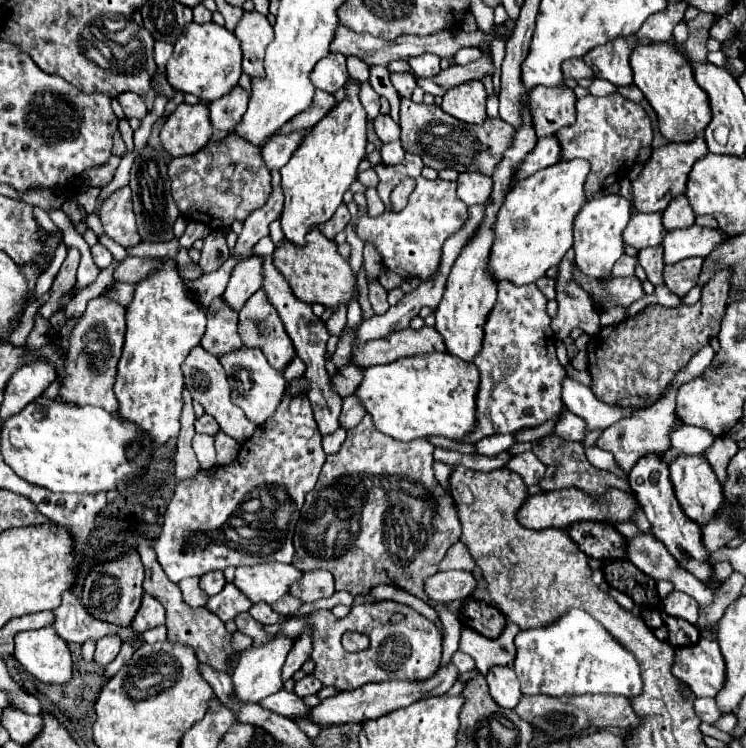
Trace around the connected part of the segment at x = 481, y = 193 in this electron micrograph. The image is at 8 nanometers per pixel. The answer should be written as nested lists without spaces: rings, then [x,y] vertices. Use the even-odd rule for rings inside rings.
[[[464,172],[458,176],[458,198],[466,206],[484,204],[490,196],[492,180],[480,172]]]

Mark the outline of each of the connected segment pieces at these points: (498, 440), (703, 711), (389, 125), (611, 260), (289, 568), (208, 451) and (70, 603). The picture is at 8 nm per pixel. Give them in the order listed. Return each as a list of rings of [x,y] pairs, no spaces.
[[[494,434],[494,436],[486,436],[480,442],[476,442],[476,450],[486,456],[496,456],[504,450],[510,450],[516,442],[518,440],[514,434]]]
[[[696,698],[694,702],[694,712],[696,716],[702,720],[702,722],[708,722],[708,724],[714,724],[716,720],[720,720],[722,716],[726,716],[714,698]]]
[[[378,116],[372,124],[376,130],[376,136],[382,142],[394,142],[400,138],[400,126],[390,116]]]
[[[620,194],[590,198],[586,202],[586,208],[582,208],[582,212],[578,214],[578,220],[574,222],[576,224],[576,228],[574,228],[576,264],[586,276],[594,276],[594,278],[610,276],[612,266],[624,254],[622,232],[628,222],[630,222],[630,204]]]
[[[264,562],[254,566],[240,566],[236,570],[234,584],[250,596],[256,604],[260,600],[274,604],[290,592],[290,586],[302,580],[302,572],[294,564],[282,562]]]
[[[196,434],[192,440],[192,448],[196,452],[196,458],[200,462],[200,468],[212,468],[216,464],[216,448],[214,448],[214,436],[208,434]]]
[[[64,592],[62,604],[58,608],[54,608],[52,612],[56,616],[52,626],[54,626],[58,636],[64,638],[66,642],[78,642],[78,644],[84,644],[86,640],[98,642],[104,636],[116,634],[122,638],[122,642],[144,644],[142,636],[138,632],[134,632],[130,626],[122,628],[122,626],[102,622],[102,620],[96,620],[94,616],[90,616],[72,592]]]

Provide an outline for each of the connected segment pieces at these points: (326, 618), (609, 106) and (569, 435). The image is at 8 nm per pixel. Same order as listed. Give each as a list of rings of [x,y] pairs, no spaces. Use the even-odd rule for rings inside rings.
[[[366,602],[352,606],[350,614],[346,618],[334,618],[330,610],[314,610],[306,616],[294,616],[294,618],[284,618],[282,628],[276,634],[268,634],[264,630],[264,624],[258,624],[248,612],[242,612],[234,618],[234,624],[238,630],[246,636],[252,638],[254,646],[264,646],[266,642],[284,636],[298,640],[306,630],[312,634],[312,654],[310,658],[314,660],[314,676],[324,684],[332,686],[338,692],[344,690],[356,690],[362,684],[368,682],[388,682],[388,680],[406,680],[406,682],[416,682],[416,680],[428,680],[432,678],[438,668],[440,668],[440,656],[442,656],[442,634],[440,630],[426,620],[422,614],[412,610],[406,604],[398,602]],[[402,612],[406,618],[398,624],[390,624],[390,616]],[[344,632],[362,632],[370,638],[370,646],[364,652],[350,654],[342,648],[340,640]]]
[[[618,92],[602,98],[588,94],[586,98],[580,98],[576,102],[576,112],[578,112],[576,122],[556,132],[556,136],[558,140],[562,140],[562,160],[584,158],[592,164],[586,182],[586,194],[594,196],[602,188],[626,178],[632,166],[636,164],[640,150],[652,146],[654,140],[652,120],[642,108],[642,104],[628,100]]]
[[[564,410],[554,426],[554,434],[564,440],[582,442],[584,440],[584,420],[578,418],[576,414],[572,414],[570,410]]]

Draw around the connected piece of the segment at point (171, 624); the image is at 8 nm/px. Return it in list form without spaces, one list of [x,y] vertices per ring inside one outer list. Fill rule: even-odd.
[[[140,536],[138,540],[138,554],[142,558],[142,564],[146,568],[146,580],[144,580],[144,592],[158,598],[162,602],[162,606],[166,608],[166,628],[168,628],[168,640],[172,644],[184,644],[188,648],[192,648],[196,652],[196,658],[202,660],[204,664],[210,664],[212,668],[224,670],[222,660],[226,660],[226,656],[234,654],[234,650],[230,648],[230,634],[224,628],[224,622],[214,616],[206,606],[202,608],[190,608],[184,600],[182,600],[182,592],[180,588],[166,578],[166,572],[162,570],[162,566],[156,560],[156,552],[152,548],[152,540],[148,536]]]

